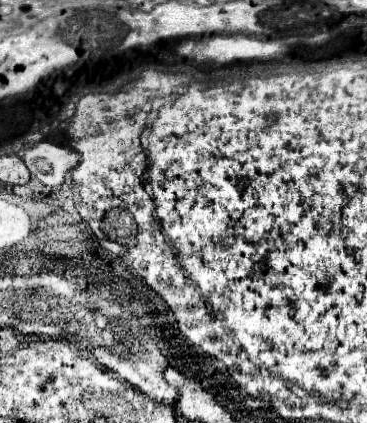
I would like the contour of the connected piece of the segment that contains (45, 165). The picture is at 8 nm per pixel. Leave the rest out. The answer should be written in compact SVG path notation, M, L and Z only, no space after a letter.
M39 142L25 152L23 162L27 164L31 176L41 178L49 186L59 186L71 170L71 162L75 160L75 166L79 162L79 154L75 150L67 150L69 148L51 142Z

